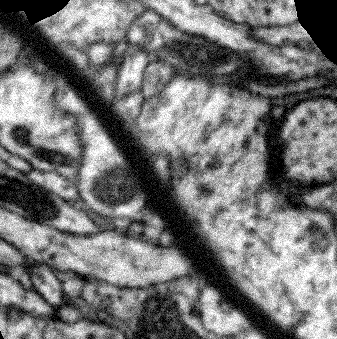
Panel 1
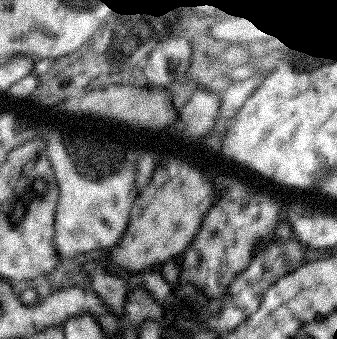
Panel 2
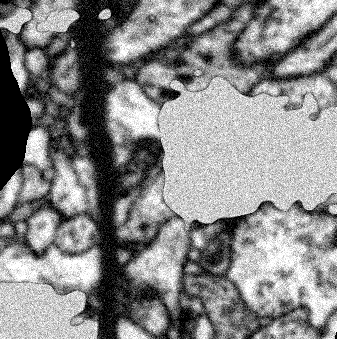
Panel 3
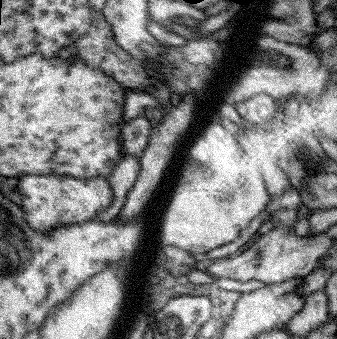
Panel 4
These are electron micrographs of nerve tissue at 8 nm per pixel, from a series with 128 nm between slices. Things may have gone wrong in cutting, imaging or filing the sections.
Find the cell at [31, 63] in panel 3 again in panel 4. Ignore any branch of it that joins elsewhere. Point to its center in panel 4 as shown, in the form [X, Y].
[336, 287]

